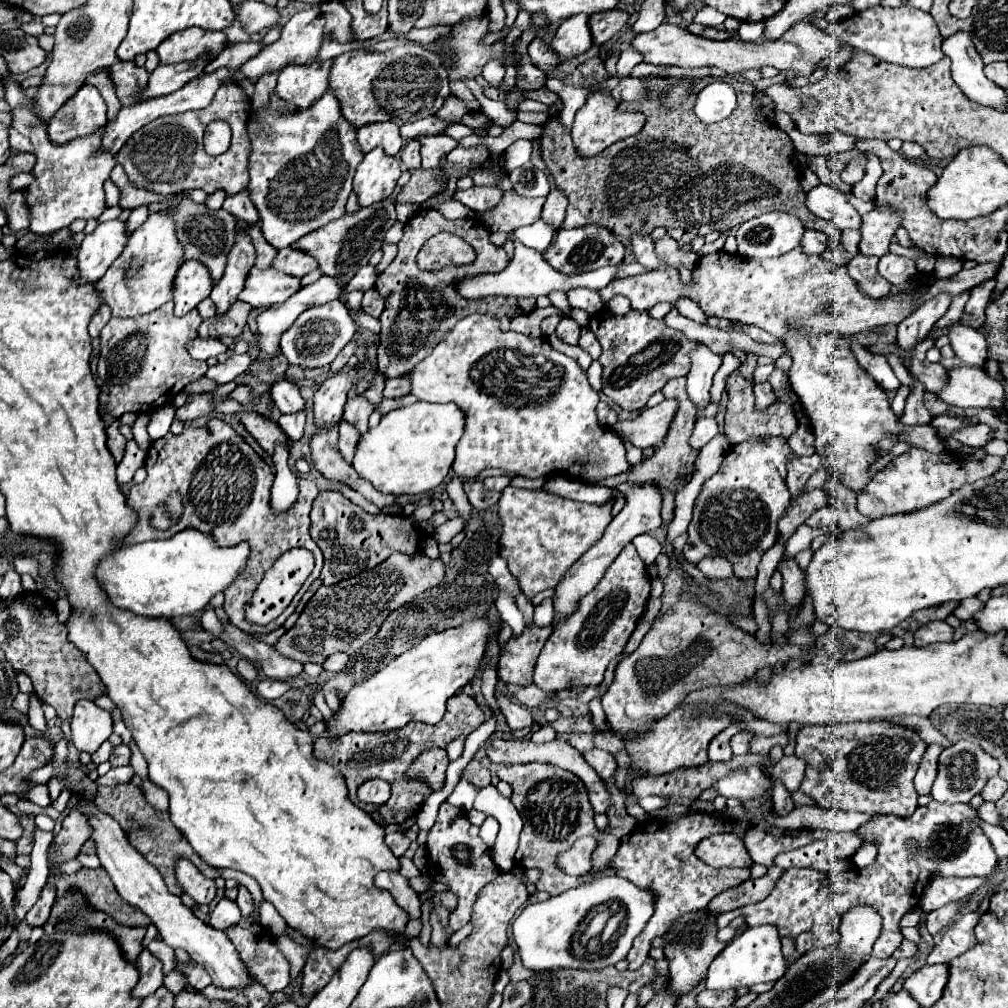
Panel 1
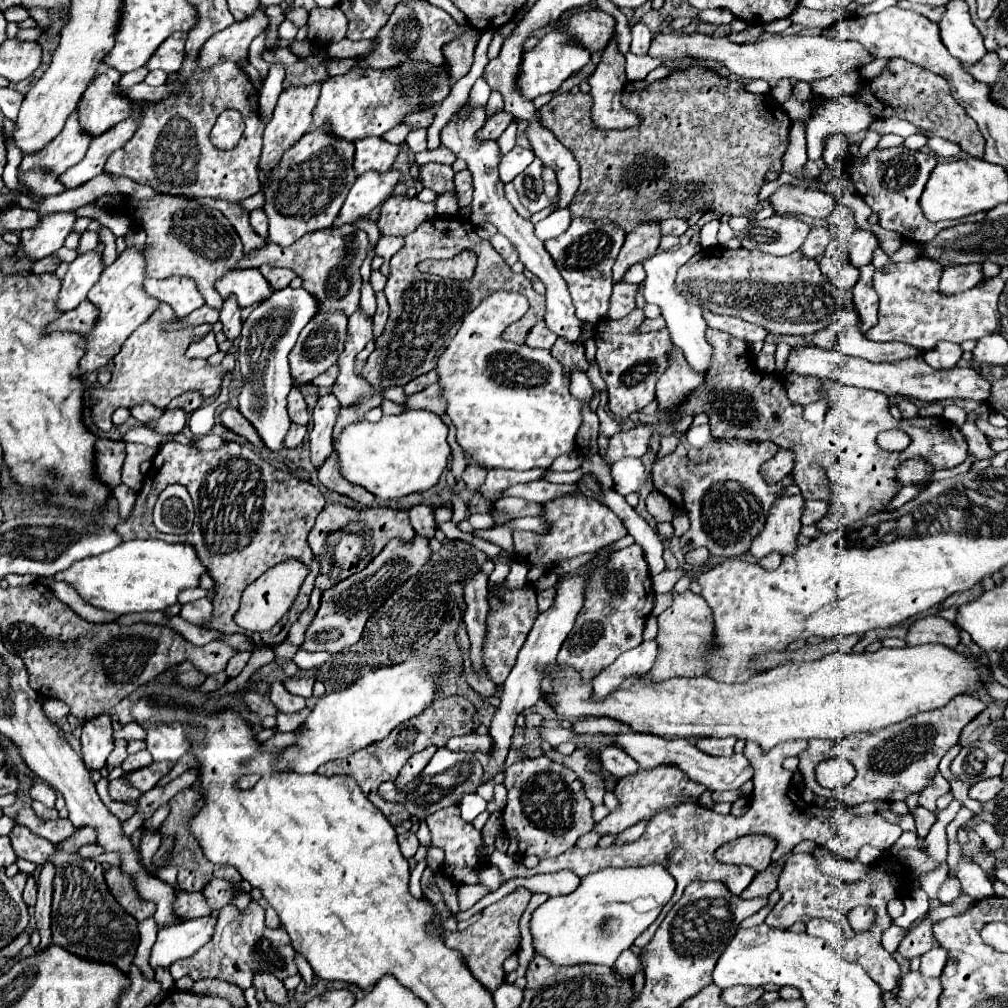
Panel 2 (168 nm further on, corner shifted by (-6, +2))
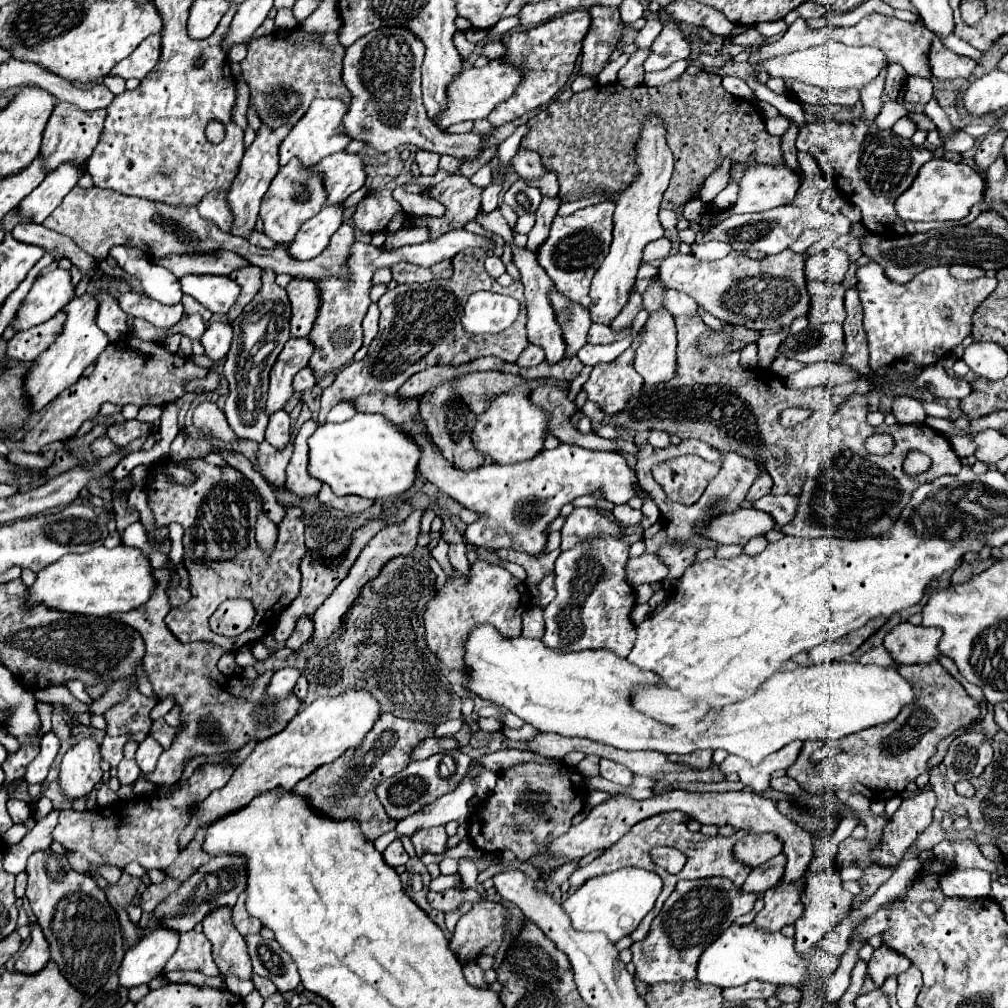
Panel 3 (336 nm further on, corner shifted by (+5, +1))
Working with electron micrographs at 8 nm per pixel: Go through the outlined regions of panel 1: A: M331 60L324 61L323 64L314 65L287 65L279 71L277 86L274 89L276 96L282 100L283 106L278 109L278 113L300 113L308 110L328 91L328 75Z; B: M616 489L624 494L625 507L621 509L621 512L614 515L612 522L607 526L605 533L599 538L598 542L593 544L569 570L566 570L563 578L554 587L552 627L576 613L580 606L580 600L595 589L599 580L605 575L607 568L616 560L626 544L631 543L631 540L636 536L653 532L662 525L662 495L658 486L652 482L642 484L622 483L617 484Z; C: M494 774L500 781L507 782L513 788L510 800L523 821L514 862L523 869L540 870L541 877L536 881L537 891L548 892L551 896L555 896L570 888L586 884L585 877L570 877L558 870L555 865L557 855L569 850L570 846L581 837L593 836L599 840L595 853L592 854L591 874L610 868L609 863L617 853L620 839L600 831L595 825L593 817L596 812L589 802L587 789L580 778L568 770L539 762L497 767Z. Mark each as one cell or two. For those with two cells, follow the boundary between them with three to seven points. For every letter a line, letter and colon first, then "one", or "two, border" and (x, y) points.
A: one
B: one
C: one

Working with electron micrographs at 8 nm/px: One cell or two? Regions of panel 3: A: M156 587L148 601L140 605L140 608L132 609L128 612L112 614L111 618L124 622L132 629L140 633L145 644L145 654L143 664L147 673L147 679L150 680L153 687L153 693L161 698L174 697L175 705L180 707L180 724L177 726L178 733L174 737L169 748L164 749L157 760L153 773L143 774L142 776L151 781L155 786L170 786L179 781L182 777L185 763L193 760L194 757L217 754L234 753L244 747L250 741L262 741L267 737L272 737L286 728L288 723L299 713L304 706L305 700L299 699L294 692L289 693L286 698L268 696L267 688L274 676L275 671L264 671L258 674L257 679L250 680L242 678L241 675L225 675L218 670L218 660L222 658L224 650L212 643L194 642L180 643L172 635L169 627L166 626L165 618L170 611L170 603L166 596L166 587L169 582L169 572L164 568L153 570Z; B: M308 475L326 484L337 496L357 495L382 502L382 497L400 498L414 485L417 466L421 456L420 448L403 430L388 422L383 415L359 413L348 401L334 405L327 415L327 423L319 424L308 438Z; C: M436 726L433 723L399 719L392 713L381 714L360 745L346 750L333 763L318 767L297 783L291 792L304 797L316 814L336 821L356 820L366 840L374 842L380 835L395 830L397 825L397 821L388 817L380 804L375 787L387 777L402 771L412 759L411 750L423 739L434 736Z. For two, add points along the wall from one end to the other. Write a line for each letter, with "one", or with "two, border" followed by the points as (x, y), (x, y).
A: one
B: two, border (356, 411), (350, 418), (342, 422), (327, 422)
C: one

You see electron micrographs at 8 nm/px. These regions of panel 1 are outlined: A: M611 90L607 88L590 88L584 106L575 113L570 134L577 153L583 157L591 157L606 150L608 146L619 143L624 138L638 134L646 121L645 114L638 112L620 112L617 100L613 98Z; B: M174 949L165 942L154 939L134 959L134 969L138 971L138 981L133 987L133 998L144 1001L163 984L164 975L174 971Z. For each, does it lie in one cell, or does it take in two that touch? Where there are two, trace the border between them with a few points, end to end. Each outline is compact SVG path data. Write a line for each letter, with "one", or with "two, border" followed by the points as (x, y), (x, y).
A: one
B: two, border (147, 947), (160, 962), (161, 970), (164, 974)

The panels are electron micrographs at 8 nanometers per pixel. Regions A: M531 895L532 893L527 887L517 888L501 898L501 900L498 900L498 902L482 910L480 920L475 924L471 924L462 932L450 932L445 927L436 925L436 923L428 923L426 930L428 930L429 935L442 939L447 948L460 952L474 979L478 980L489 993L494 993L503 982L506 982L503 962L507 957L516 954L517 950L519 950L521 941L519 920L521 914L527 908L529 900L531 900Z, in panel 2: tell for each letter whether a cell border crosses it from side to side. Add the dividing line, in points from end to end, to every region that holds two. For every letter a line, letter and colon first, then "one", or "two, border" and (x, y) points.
A: one

